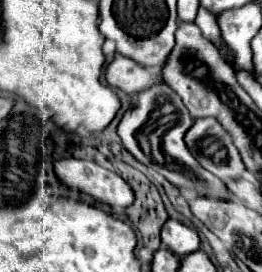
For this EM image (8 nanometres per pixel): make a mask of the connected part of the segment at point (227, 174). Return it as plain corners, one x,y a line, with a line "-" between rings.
195,118
193,126
185,132
185,144
205,170
225,182
245,174
237,148
215,118

